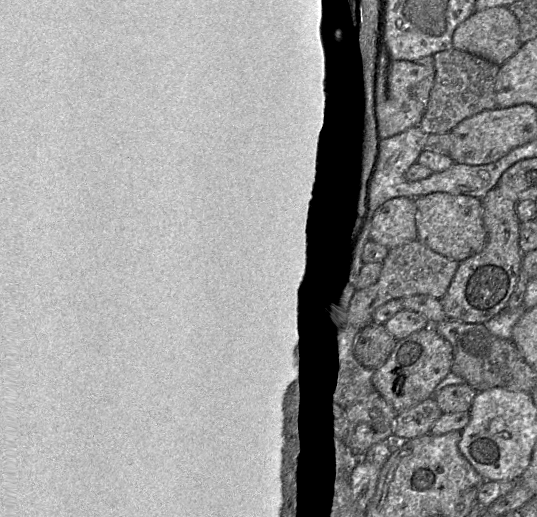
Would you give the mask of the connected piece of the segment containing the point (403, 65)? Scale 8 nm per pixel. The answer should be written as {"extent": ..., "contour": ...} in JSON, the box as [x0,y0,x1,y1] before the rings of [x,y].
{"extent":[377,60,429,139],"contour":[[[392,60],[388,68],[386,85],[383,86],[380,80],[377,80],[377,118],[381,139],[391,137],[406,128],[420,125],[427,106],[422,105],[411,95],[411,89],[427,75],[429,75],[429,68],[425,65],[409,60]]]}

